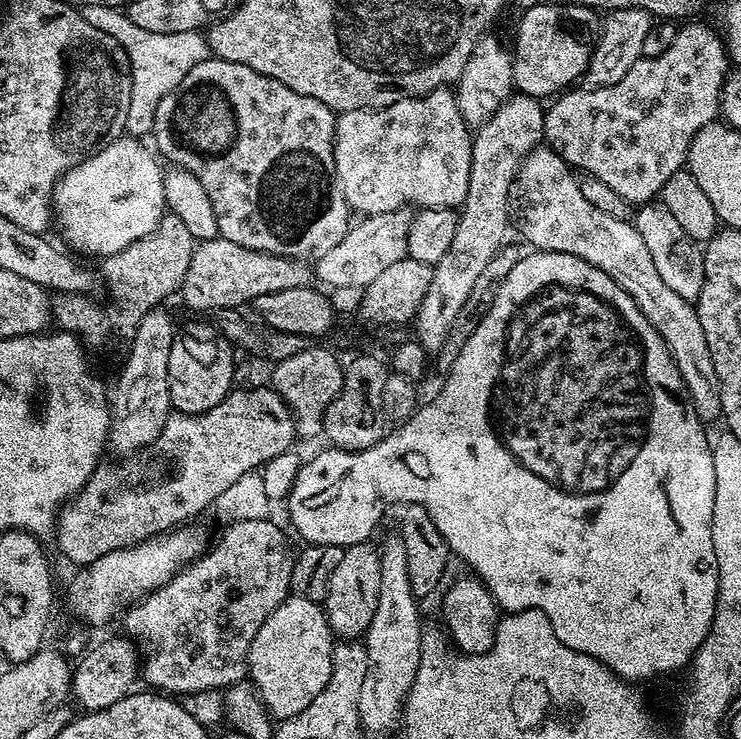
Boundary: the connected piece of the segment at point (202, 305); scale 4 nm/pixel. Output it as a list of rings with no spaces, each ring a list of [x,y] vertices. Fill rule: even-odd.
[[[218,235],[212,240],[199,241],[193,247],[190,258],[189,269],[186,276],[180,283],[179,299],[184,299],[184,304],[188,308],[193,308],[196,312],[213,312],[219,314],[225,310],[236,310],[247,302],[254,302],[262,294],[274,294],[278,290],[294,290],[295,288],[306,288],[310,284],[310,268],[303,259],[285,258],[250,250],[238,242],[230,242],[225,236]]]

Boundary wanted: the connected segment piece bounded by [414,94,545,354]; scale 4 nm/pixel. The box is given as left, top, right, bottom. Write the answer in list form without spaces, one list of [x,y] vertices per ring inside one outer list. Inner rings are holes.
[[[512,94],[497,112],[478,128],[472,142],[472,165],[468,193],[458,212],[458,230],[450,250],[432,269],[432,280],[418,306],[414,325],[420,331],[418,343],[425,353],[436,354],[453,328],[460,311],[468,304],[476,283],[484,276],[488,263],[504,244],[510,224],[512,183],[525,156],[544,140],[544,113],[535,96]]]

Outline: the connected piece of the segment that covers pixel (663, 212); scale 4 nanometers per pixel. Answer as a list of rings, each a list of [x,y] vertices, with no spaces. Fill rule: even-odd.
[[[649,202],[637,207],[634,212],[634,223],[638,234],[642,234],[642,242],[646,242],[646,250],[650,250],[650,258],[654,258],[654,266],[662,282],[666,282],[666,286],[670,286],[674,294],[686,300],[699,300],[704,281],[704,253],[701,245],[682,230],[674,215],[660,202]]]

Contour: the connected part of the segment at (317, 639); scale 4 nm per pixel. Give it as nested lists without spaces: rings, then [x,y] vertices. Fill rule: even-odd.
[[[289,595],[258,626],[248,647],[246,676],[269,716],[277,721],[294,718],[322,694],[322,686],[330,682],[332,673],[333,643],[323,607],[305,596]]]

